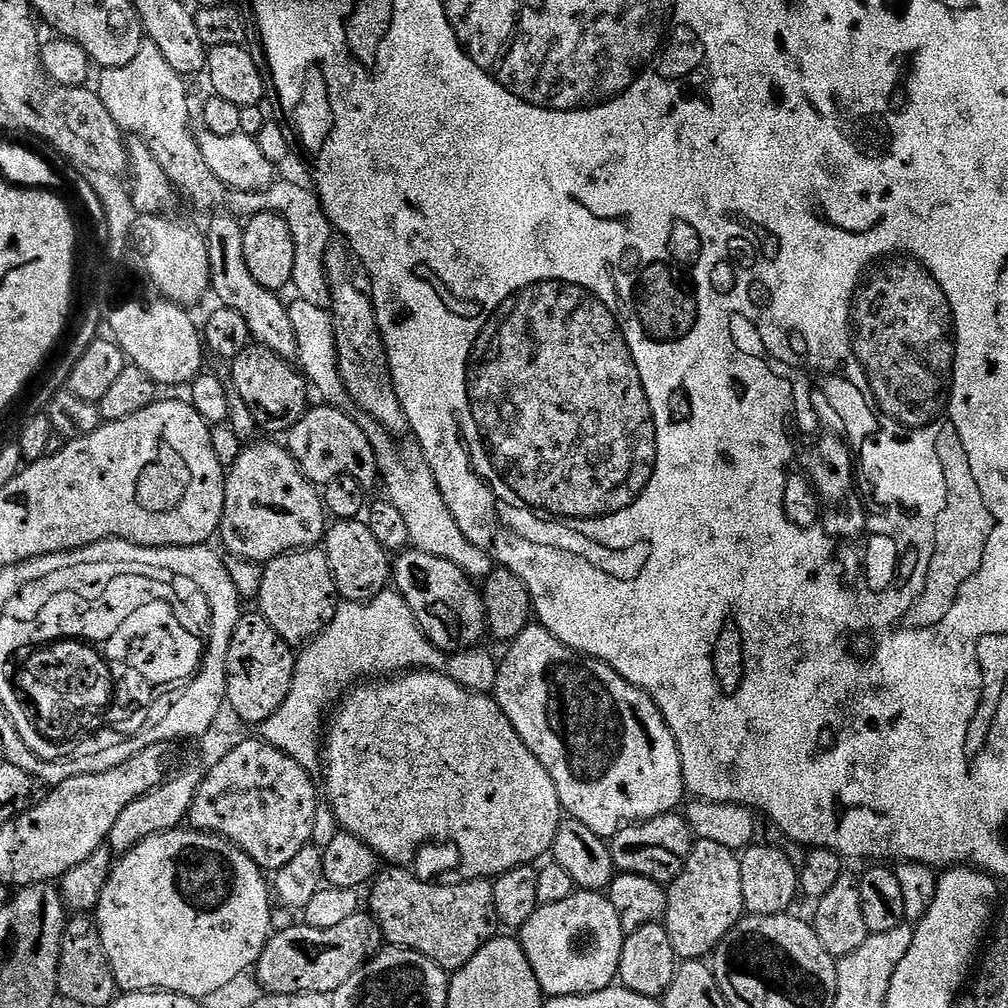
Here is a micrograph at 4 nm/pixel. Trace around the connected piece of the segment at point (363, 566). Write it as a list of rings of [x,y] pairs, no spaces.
[[[359,519],[333,521],[322,542],[337,595],[349,603],[360,603],[381,591],[390,578],[390,560],[378,546],[365,521]]]

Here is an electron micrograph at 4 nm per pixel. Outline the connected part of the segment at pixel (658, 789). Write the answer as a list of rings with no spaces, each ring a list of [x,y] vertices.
[[[539,622],[529,623],[528,627],[522,630],[522,634],[518,634],[518,638],[514,638],[507,648],[508,653],[505,654],[504,660],[502,656],[498,664],[494,699],[506,714],[506,718],[510,718],[518,738],[522,738],[522,742],[530,750],[530,754],[534,754],[534,758],[538,758],[538,762],[542,762],[542,766],[546,766],[546,774],[550,774],[550,778],[558,790],[560,807],[571,819],[577,820],[582,826],[589,828],[596,836],[611,838],[625,826],[652,820],[656,816],[666,816],[679,809],[676,807],[679,806],[680,799],[686,796],[686,789],[682,778],[682,762],[678,754],[676,739],[662,718],[658,705],[641,688],[636,688],[630,682],[623,680],[610,665],[595,660],[593,656],[582,656],[562,642],[558,642],[558,638],[551,636]]]

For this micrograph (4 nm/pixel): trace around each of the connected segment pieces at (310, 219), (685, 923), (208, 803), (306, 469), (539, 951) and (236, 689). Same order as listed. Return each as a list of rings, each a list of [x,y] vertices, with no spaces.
[[[276,180],[264,190],[255,192],[238,192],[231,191],[230,197],[227,198],[226,204],[231,215],[247,218],[256,216],[259,213],[272,212],[277,216],[281,216],[290,228],[291,238],[295,241],[296,251],[294,252],[294,272],[292,274],[292,290],[304,302],[311,303],[315,307],[330,310],[332,306],[332,290],[331,284],[327,280],[327,272],[325,270],[325,252],[328,245],[332,242],[332,227],[328,221],[328,217],[324,213],[324,209],[319,205],[319,199],[311,189],[302,189],[293,184],[288,184],[284,180]]]
[[[706,839],[693,843],[683,870],[667,889],[664,925],[675,957],[685,961],[711,955],[722,938],[743,919],[746,911],[740,870],[740,859],[735,851]]]
[[[249,738],[231,750],[217,765],[207,769],[192,799],[187,823],[195,831],[221,836],[233,848],[241,848],[261,870],[274,874],[286,866],[286,862],[290,862],[298,850],[309,847],[318,811],[316,788],[312,785],[312,779],[305,768],[298,766],[298,762],[291,760],[282,750],[270,746],[262,738]]]
[[[331,406],[309,407],[302,419],[286,433],[288,453],[296,459],[296,465],[304,477],[313,485],[324,486],[335,476],[349,475],[360,483],[364,490],[378,484],[376,452],[368,435],[360,429],[359,423],[341,408]]]
[[[577,890],[570,898],[562,898],[562,902],[539,905],[536,913],[518,932],[522,950],[530,962],[530,970],[534,970],[534,978],[540,984],[541,993],[548,998],[585,996],[613,987],[617,979],[619,956],[622,954],[625,937],[624,927],[618,922],[614,906],[608,901],[607,895],[603,891],[587,890]]]
[[[259,611],[241,615],[230,638],[226,654],[226,703],[234,706],[234,713],[249,726],[259,726],[276,712],[291,688],[292,674],[296,669],[293,645],[281,638],[266,622]]]

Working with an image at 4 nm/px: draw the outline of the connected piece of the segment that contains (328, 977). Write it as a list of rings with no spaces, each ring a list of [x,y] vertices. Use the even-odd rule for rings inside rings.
[[[363,911],[356,912],[350,918],[346,918],[346,922],[329,928],[311,928],[303,922],[297,924],[297,928],[284,928],[281,932],[273,931],[264,944],[262,954],[256,959],[254,973],[256,972],[256,980],[264,987],[265,993],[274,996],[289,996],[303,992],[334,993],[338,990],[338,986],[342,986],[342,982],[346,982],[346,978],[350,978],[350,974],[357,972],[382,948],[380,928],[371,915]]]

